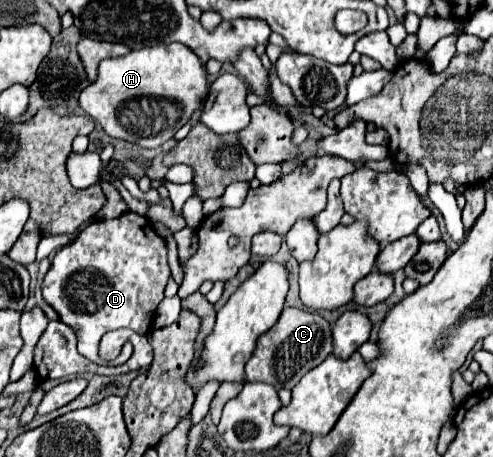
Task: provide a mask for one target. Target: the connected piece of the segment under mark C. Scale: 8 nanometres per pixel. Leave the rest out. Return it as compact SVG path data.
M284 308L280 320L274 328L262 334L256 342L254 356L246 362L248 382L266 382L274 388L294 388L300 378L316 368L332 352L332 328L316 312L306 312L300 308Z

